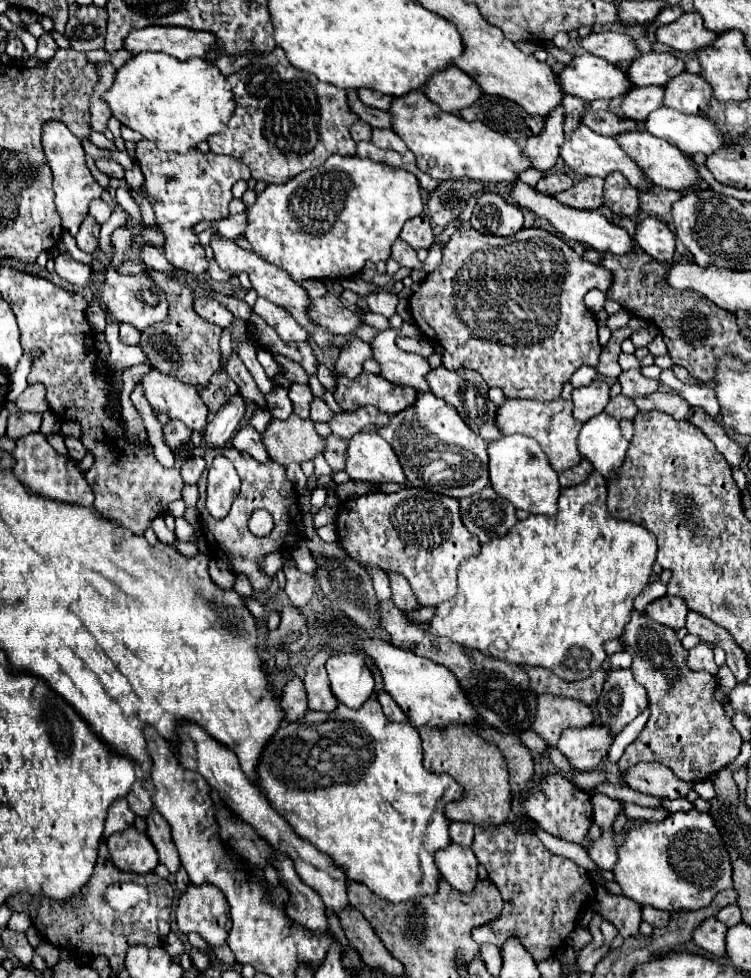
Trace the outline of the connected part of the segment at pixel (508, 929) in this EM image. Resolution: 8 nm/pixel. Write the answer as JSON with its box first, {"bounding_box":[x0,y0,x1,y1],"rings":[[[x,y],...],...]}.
{"bounding_box":[472,822,594,962],"rings":[[[510,822],[488,828],[476,826],[472,850],[478,862],[488,870],[490,880],[498,886],[504,900],[500,916],[492,920],[492,924],[474,928],[472,940],[478,944],[490,942],[500,948],[508,936],[518,936],[536,962],[552,956],[574,930],[576,914],[584,908],[594,890],[588,870],[580,868],[570,858],[552,854],[536,834],[516,832]]]}

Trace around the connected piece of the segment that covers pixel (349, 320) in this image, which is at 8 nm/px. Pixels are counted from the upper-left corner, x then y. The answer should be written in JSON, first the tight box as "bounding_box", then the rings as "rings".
{"bounding_box":[312,282,360,334],"rings":[[[334,282],[334,286],[330,284],[328,292],[312,304],[312,320],[324,324],[332,334],[352,334],[360,324],[360,318],[340,302],[340,292],[342,286],[338,282]]]}

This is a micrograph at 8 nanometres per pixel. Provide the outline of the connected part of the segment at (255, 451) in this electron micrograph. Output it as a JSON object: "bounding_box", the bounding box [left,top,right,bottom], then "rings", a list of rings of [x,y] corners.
{"bounding_box":[232,426,268,462],"rings":[[[244,426],[236,432],[236,436],[232,438],[232,446],[240,452],[248,452],[250,456],[254,456],[260,462],[268,460],[268,452],[262,444],[262,436],[252,428],[252,426]]]}

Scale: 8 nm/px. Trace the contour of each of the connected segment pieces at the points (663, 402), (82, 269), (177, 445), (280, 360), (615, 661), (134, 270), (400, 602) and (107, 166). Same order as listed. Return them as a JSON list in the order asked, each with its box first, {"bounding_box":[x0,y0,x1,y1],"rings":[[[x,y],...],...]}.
[{"bounding_box":[634,392,692,420],"rings":[[[654,392],[648,396],[638,396],[634,398],[634,404],[638,410],[662,410],[676,420],[684,420],[692,414],[692,406],[674,392]]]},{"bounding_box":[54,254,92,286],"rings":[[[58,254],[54,258],[56,262],[56,274],[76,286],[86,286],[90,284],[90,274],[92,274],[92,268],[82,264],[82,262],[76,262],[74,258],[70,258],[68,254]]]},{"bounding_box":[164,420,192,452],"rings":[[[170,420],[166,426],[164,426],[164,438],[166,438],[166,444],[170,446],[172,452],[180,450],[192,436],[192,430],[176,420]]]},{"bounding_box":[274,354,308,384],"rings":[[[274,354],[274,360],[282,368],[284,378],[288,378],[292,382],[300,382],[300,384],[306,384],[308,382],[308,374],[306,374],[306,370],[298,362],[286,358],[284,354]]]},{"bounding_box":[610,652,630,668],"rings":[[[616,652],[614,656],[610,656],[610,666],[612,668],[630,668],[630,654],[628,652]]]},{"bounding_box":[118,261,145,275],"rings":[[[126,261],[120,265],[118,272],[121,274],[137,275],[145,273],[145,268],[142,261]]]},{"bounding_box":[388,574,420,612],"rings":[[[388,574],[388,576],[390,576],[390,586],[392,586],[392,602],[404,612],[420,610],[420,604],[416,604],[416,596],[412,588],[408,586],[408,580],[400,574]]]},{"bounding_box":[96,158,124,180],"rings":[[[98,158],[96,160],[96,168],[104,174],[108,174],[110,178],[118,178],[122,180],[124,178],[124,168],[114,160],[114,158]]]}]

